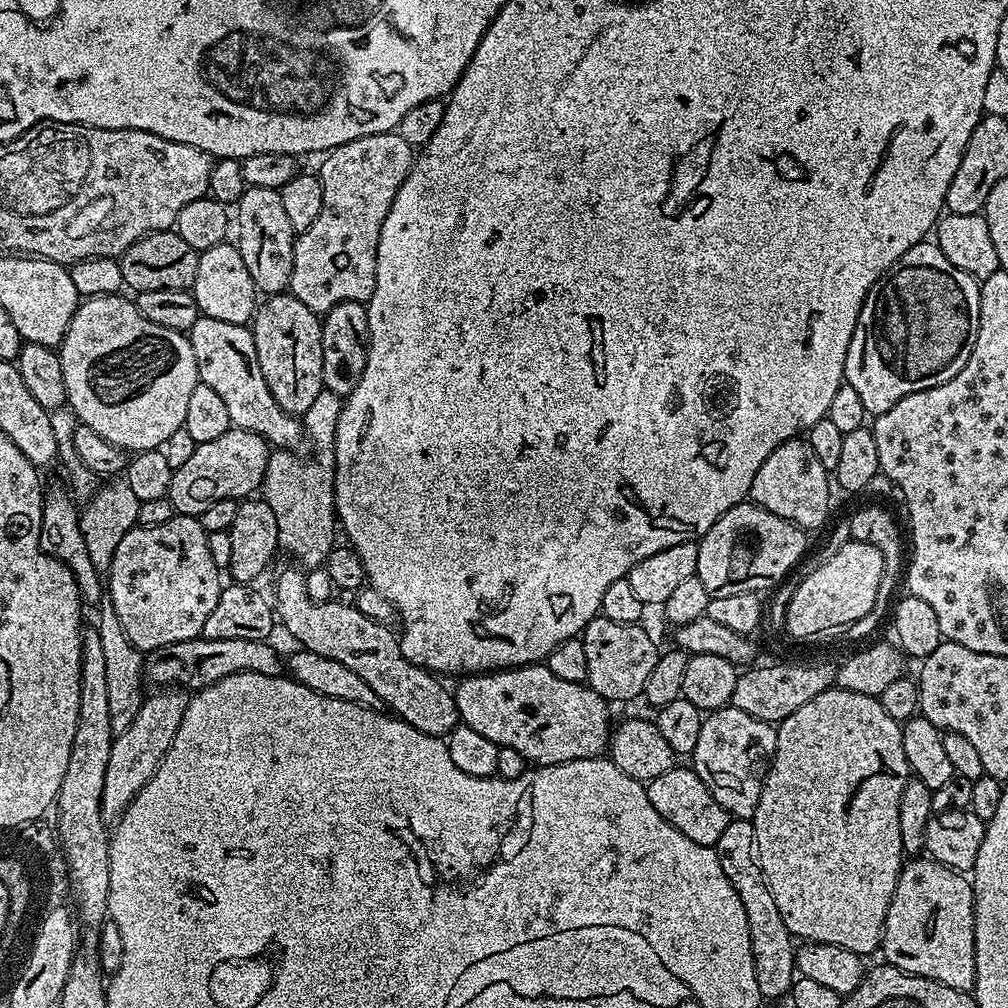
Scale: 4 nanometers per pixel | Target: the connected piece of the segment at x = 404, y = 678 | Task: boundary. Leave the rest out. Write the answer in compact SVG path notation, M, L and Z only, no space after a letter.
M291 566L276 580L274 612L284 628L297 640L299 647L322 658L334 658L354 670L370 685L370 690L384 700L384 708L391 710L414 730L441 738L447 737L460 723L455 695L443 684L439 675L418 666L402 654L397 633L384 624L371 620L360 608L352 604L339 604L336 598L324 604L314 604L306 594L305 573Z

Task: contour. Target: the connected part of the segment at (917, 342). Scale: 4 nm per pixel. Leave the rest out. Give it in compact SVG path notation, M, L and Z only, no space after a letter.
M934 242L915 244L890 266L890 270L881 274L866 294L854 326L854 338L850 338L850 350L846 350L844 383L854 386L868 413L873 417L881 416L890 406L902 402L906 394L942 386L942 382L950 382L950 378L966 366L970 350L974 350L979 317L978 281L952 265Z

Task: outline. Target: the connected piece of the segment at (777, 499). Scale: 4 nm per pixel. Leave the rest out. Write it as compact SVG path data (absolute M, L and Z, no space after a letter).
M797 438L782 442L762 466L758 466L758 474L754 474L752 491L750 493L751 503L762 506L770 510L770 514L778 514L778 518L786 518L794 522L805 530L820 528L824 524L824 519L828 516L828 480L830 484L830 473L818 462L818 457L814 454L814 449L808 445L807 439Z

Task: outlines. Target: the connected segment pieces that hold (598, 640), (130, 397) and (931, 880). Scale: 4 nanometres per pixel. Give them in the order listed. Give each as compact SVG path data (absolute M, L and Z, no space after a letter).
M597 614L584 627L582 639L586 646L588 687L609 702L632 700L643 693L646 678L650 678L650 673L654 670L654 662L658 662L661 653L661 649L656 648L651 634L644 629L644 626L610 622L610 618Z
M124 294L90 296L81 302L58 351L66 382L67 407L79 423L91 426L106 442L114 442L128 454L151 452L159 449L174 430L184 426L190 393L200 383L194 350L185 333L166 330L166 326L142 318L135 303Z
M931 858L905 859L890 910L886 910L883 952L883 959L898 970L971 993L976 987L976 971L974 906L969 877Z

